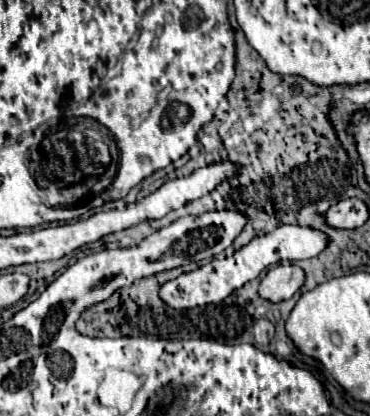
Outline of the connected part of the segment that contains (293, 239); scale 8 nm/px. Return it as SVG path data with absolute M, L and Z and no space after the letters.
M279 225L271 233L263 233L253 237L247 245L233 254L231 259L213 259L211 263L181 273L179 277L167 281L161 285L159 297L173 309L193 309L209 303L221 303L229 293L239 289L243 283L255 279L261 271L265 271L269 265L275 265L279 261L299 261L299 259L311 259L317 257L325 247L329 245L329 237L313 227L301 227L301 225Z

